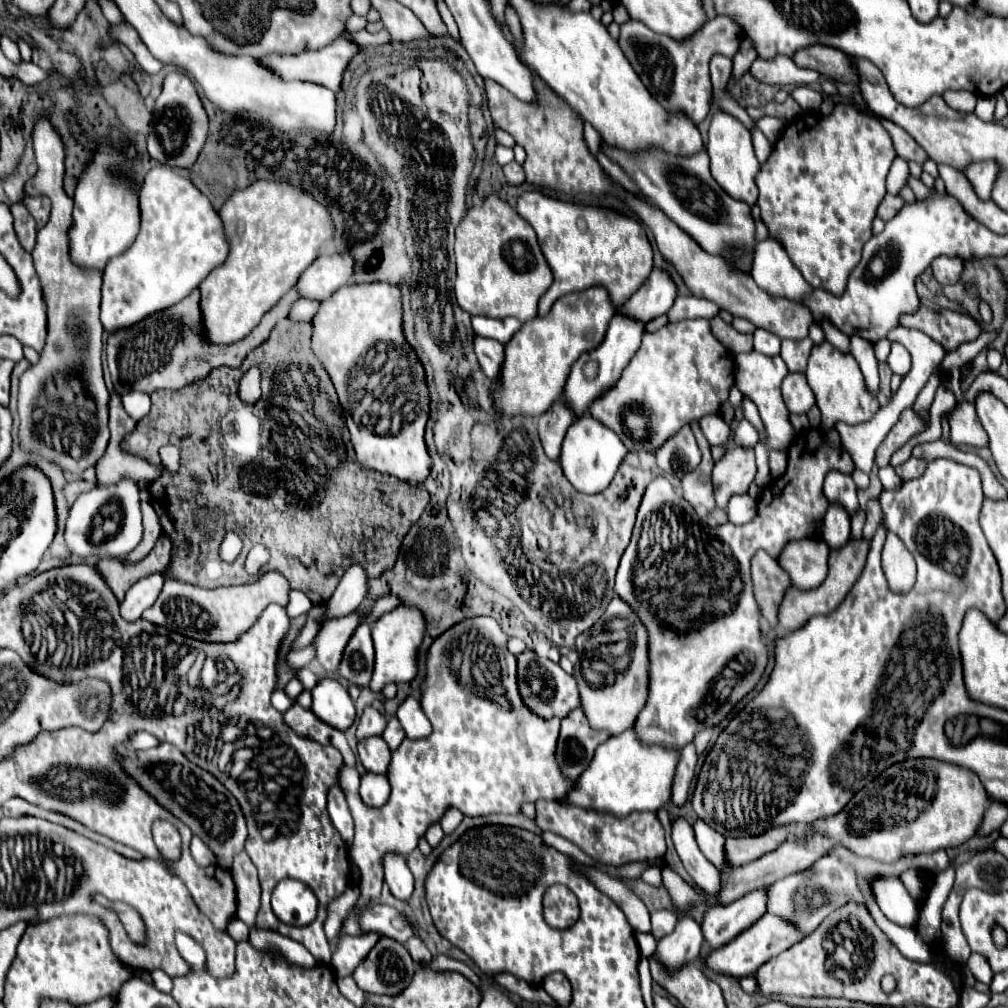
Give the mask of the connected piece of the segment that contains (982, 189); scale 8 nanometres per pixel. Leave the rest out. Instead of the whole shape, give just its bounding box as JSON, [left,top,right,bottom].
[963,160,999,200]

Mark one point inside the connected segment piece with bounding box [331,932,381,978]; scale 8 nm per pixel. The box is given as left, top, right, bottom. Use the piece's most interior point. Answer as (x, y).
(350, 950)

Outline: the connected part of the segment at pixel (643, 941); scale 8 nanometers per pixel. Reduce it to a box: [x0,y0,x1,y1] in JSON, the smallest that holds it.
[636,933,657,957]

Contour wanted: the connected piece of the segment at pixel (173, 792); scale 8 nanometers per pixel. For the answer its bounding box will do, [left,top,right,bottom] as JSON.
[123,742,247,870]

